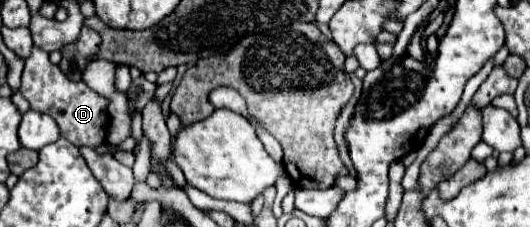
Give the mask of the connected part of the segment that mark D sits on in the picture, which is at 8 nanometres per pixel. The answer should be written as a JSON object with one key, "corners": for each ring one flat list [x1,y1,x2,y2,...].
{"corners":[[33,46,31,56,25,60,25,70,21,78,21,94,31,104,31,110,49,114,65,140,69,140,75,146,99,146,105,142,107,136,107,100,93,92,85,82,69,80,59,66,53,66,49,62,49,54,37,46]]}

